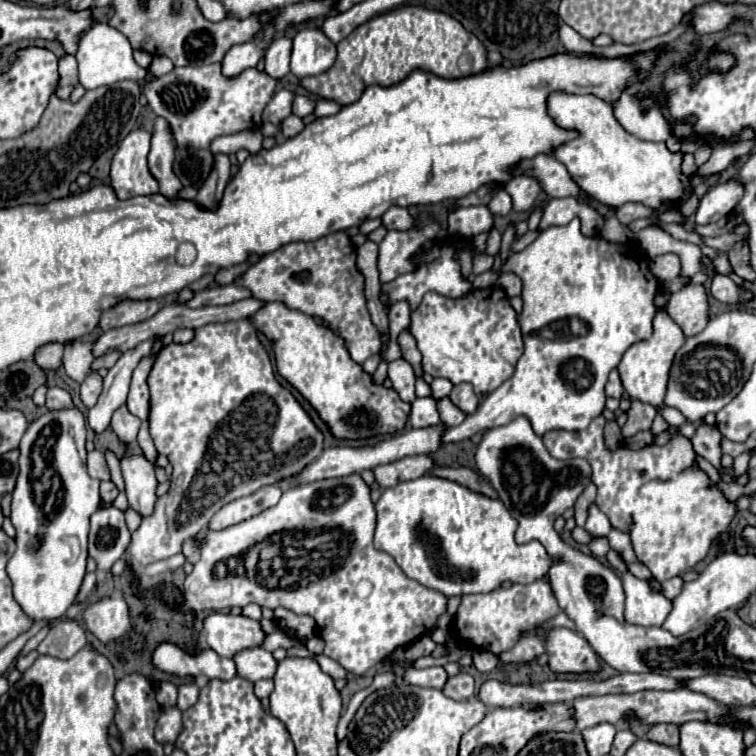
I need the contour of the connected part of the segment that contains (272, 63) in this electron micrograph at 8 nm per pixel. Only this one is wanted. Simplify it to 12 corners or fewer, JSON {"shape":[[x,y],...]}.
{"shape":[[277,37],[265,53],[265,71],[289,73],[291,39]]}

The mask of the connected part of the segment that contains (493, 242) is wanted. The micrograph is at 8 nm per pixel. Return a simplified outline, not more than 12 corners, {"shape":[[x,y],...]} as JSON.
{"shape":[[489,231],[486,253],[493,257],[501,251],[501,233]]}

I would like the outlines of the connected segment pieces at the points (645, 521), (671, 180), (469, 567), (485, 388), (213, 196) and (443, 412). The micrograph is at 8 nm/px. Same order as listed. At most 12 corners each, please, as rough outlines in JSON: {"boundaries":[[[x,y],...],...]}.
{"boundaries":[[[699,467],[649,481],[631,541],[657,581],[689,571],[735,517]],[[555,91],[577,137],[553,149],[599,203],[681,205],[681,153],[627,133],[607,101]],[[383,489],[375,549],[445,597],[545,577],[499,499]],[[497,289],[427,293],[411,313],[423,371],[477,395],[523,355]],[[215,155],[195,203],[215,209],[231,179],[229,157]],[[449,397],[437,399],[441,423],[459,425],[465,413],[451,403]]]}

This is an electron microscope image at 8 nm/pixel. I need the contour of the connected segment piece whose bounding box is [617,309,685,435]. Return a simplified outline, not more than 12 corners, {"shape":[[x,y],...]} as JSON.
{"shape":[[661,309],[651,339],[631,345],[619,375],[631,399],[661,417],[669,369],[685,335]]}

